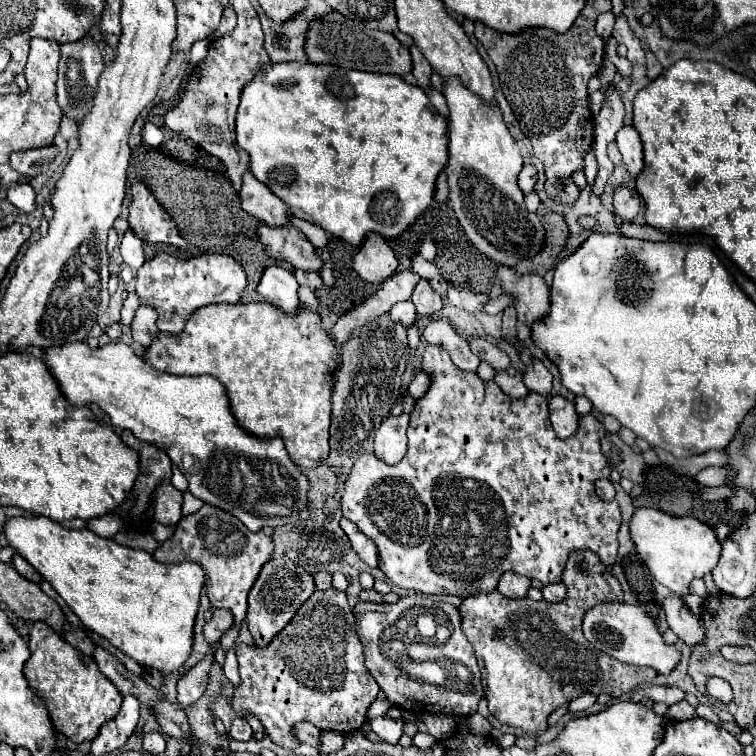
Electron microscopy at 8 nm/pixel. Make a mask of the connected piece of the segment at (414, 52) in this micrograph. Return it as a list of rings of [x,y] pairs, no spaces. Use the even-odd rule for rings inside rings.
[[[411,46],[411,56],[413,56],[413,74],[419,82],[421,88],[429,86],[429,76],[431,76],[431,64],[427,62],[427,58],[419,52],[417,46]]]

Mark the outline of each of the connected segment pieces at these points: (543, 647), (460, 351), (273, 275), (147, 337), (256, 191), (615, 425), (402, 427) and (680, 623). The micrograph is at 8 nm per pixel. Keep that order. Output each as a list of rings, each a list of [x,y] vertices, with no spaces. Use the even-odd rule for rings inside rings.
[[[591,550],[571,552],[567,566],[562,574],[562,581],[567,584],[567,596],[559,604],[549,602],[531,602],[529,598],[505,598],[497,590],[495,592],[483,592],[473,594],[463,600],[463,604],[457,608],[461,616],[461,628],[467,640],[471,642],[475,656],[481,662],[483,670],[483,696],[487,698],[487,706],[491,716],[501,720],[507,726],[519,728],[525,734],[539,734],[547,730],[547,718],[549,714],[559,708],[565,702],[575,700],[577,696],[585,692],[601,694],[607,692],[613,698],[619,698],[625,692],[631,692],[639,684],[647,684],[655,678],[653,668],[641,668],[641,666],[629,666],[623,664],[595,648],[589,646],[581,632],[581,620],[583,612],[593,608],[601,602],[623,602],[623,590],[619,582],[607,572],[607,568],[601,564],[601,560]]]
[[[433,320],[427,324],[423,336],[439,336],[439,342],[447,348],[447,352],[451,354],[453,362],[457,364],[457,368],[467,370],[467,372],[475,372],[475,368],[479,366],[479,358],[469,350],[467,340],[463,340],[449,322],[445,320]]]
[[[281,266],[265,268],[261,282],[257,286],[257,292],[263,296],[263,300],[271,302],[273,306],[281,308],[287,314],[299,312],[301,300],[297,290],[299,290],[299,284],[295,276]]]
[[[139,306],[139,310],[135,312],[135,318],[131,322],[131,334],[133,334],[133,340],[139,342],[143,348],[147,348],[151,344],[155,332],[159,332],[155,322],[157,322],[155,308]]]
[[[249,170],[243,174],[243,186],[239,190],[239,198],[241,208],[247,214],[259,218],[261,222],[269,226],[289,224],[287,204],[281,202],[277,196],[273,196],[273,192],[265,184],[259,184],[259,180],[255,180],[255,176],[251,176]]]
[[[593,410],[593,416],[603,424],[603,428],[605,428],[607,432],[619,432],[621,424],[619,424],[615,418],[611,418],[611,416],[603,416],[599,410]]]
[[[409,414],[401,416],[389,416],[383,420],[375,434],[375,456],[387,464],[397,464],[407,454],[407,426],[409,426]]]
[[[675,594],[667,596],[665,602],[663,602],[663,610],[665,610],[665,616],[667,616],[669,628],[681,640],[685,640],[689,646],[695,646],[703,640],[703,636],[705,636],[703,622],[689,612],[689,608],[685,606],[685,602],[679,596],[675,596]]]

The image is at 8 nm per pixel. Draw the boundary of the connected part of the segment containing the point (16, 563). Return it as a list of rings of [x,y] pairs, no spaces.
[[[19,554],[13,556],[13,562],[11,562],[11,564],[13,564],[13,568],[15,568],[19,574],[23,574],[27,580],[31,580],[31,582],[35,582],[35,584],[41,584],[43,578],[41,578],[41,576],[39,576],[39,574],[37,574],[25,560],[21,560]]]

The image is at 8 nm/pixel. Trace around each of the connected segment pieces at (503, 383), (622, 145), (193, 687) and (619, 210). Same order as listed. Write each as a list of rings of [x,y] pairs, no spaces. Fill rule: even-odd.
[[[507,368],[495,374],[495,382],[499,384],[499,388],[511,396],[511,398],[525,398],[529,394],[529,390],[523,384],[523,374],[517,368]]]
[[[621,128],[617,132],[617,146],[619,146],[619,152],[623,156],[623,164],[627,168],[627,172],[631,174],[631,178],[635,180],[643,168],[645,168],[645,162],[643,162],[643,146],[641,146],[641,140],[639,140],[639,134],[635,128]]]
[[[199,662],[197,666],[193,666],[189,672],[185,672],[179,682],[177,682],[177,700],[183,706],[189,706],[193,702],[197,702],[207,686],[209,686],[209,672],[211,668],[203,668],[203,664]]]
[[[621,186],[615,190],[613,204],[615,204],[615,214],[623,218],[623,222],[631,222],[641,210],[641,196],[635,190]]]

